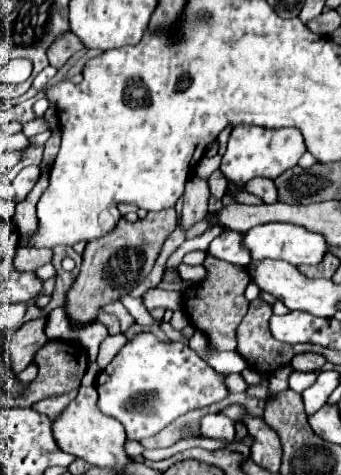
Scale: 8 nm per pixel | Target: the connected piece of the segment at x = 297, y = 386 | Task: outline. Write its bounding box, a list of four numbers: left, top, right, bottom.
[290,371,316,393]

